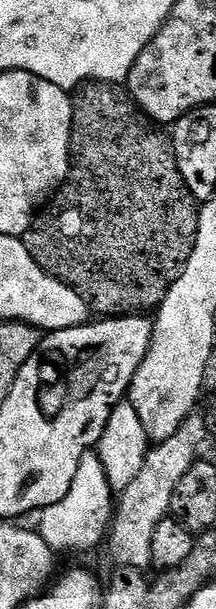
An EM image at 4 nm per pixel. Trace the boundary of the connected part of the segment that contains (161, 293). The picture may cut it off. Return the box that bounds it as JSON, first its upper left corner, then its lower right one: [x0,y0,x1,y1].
[24,82,200,318]

